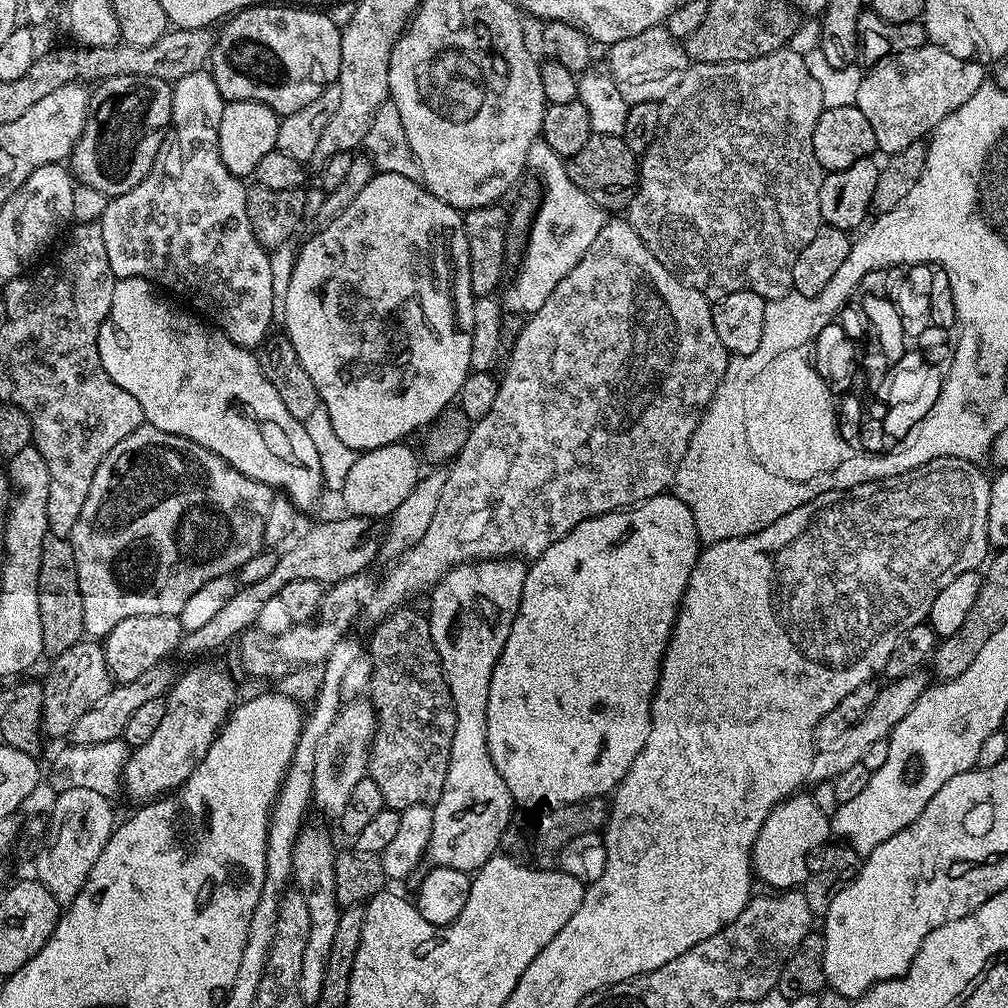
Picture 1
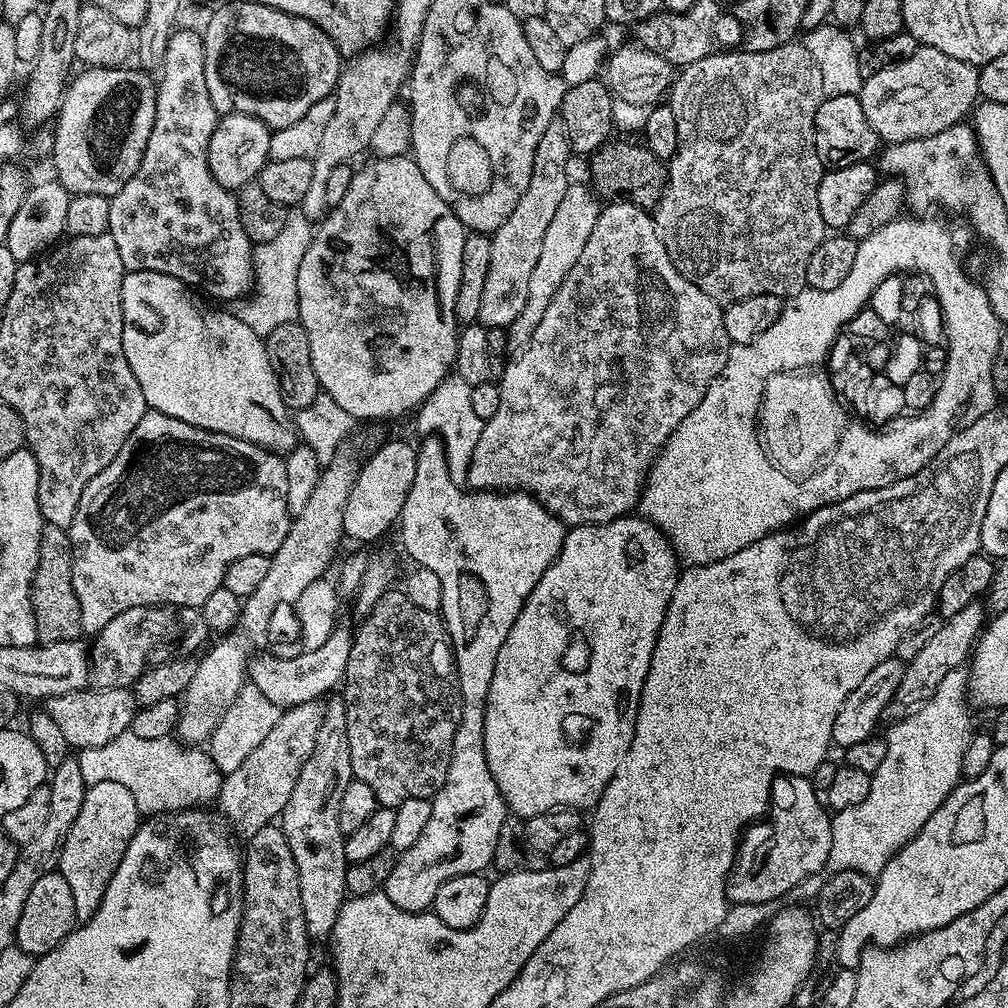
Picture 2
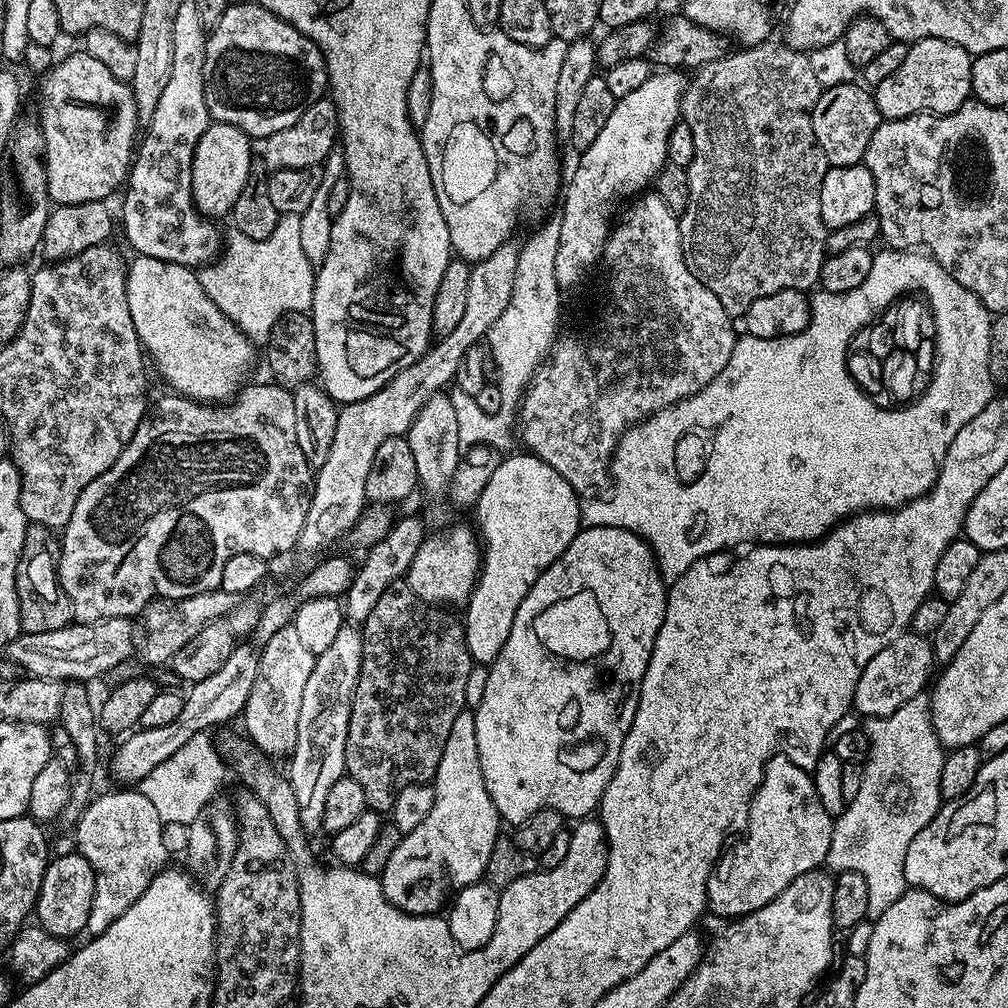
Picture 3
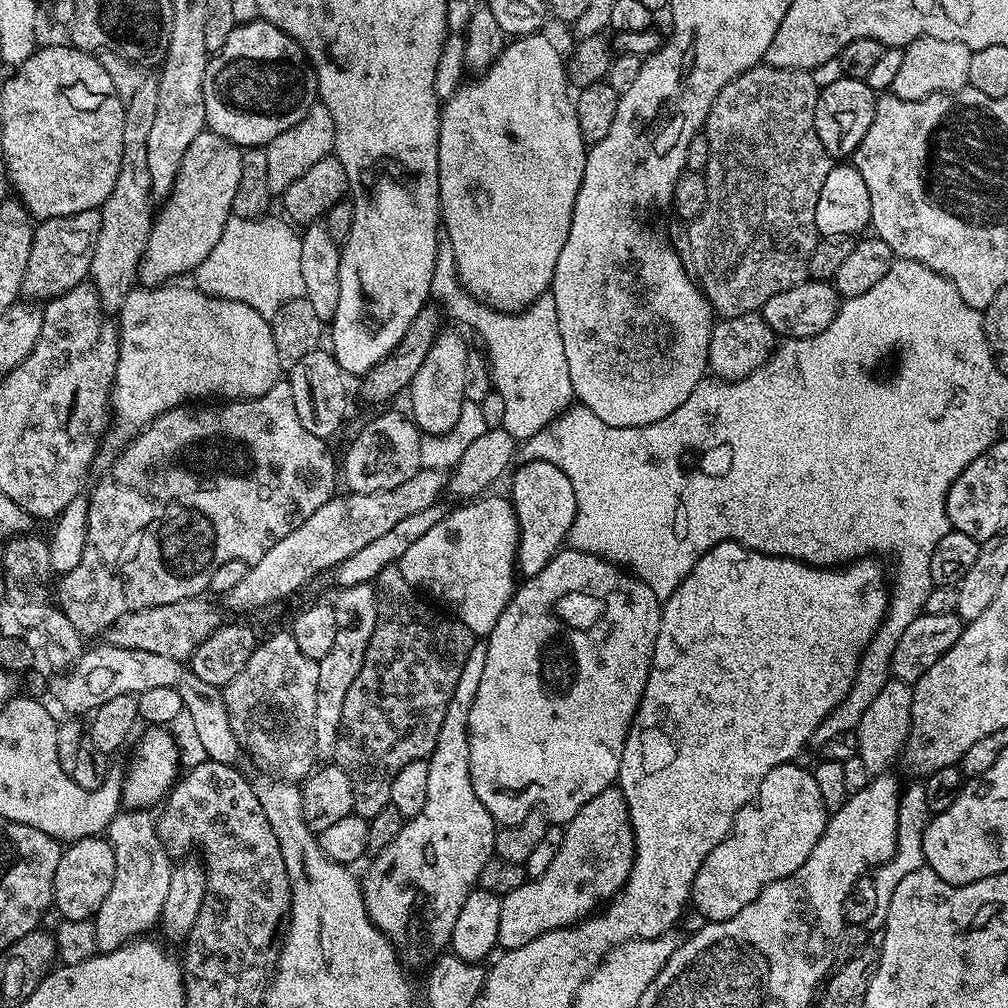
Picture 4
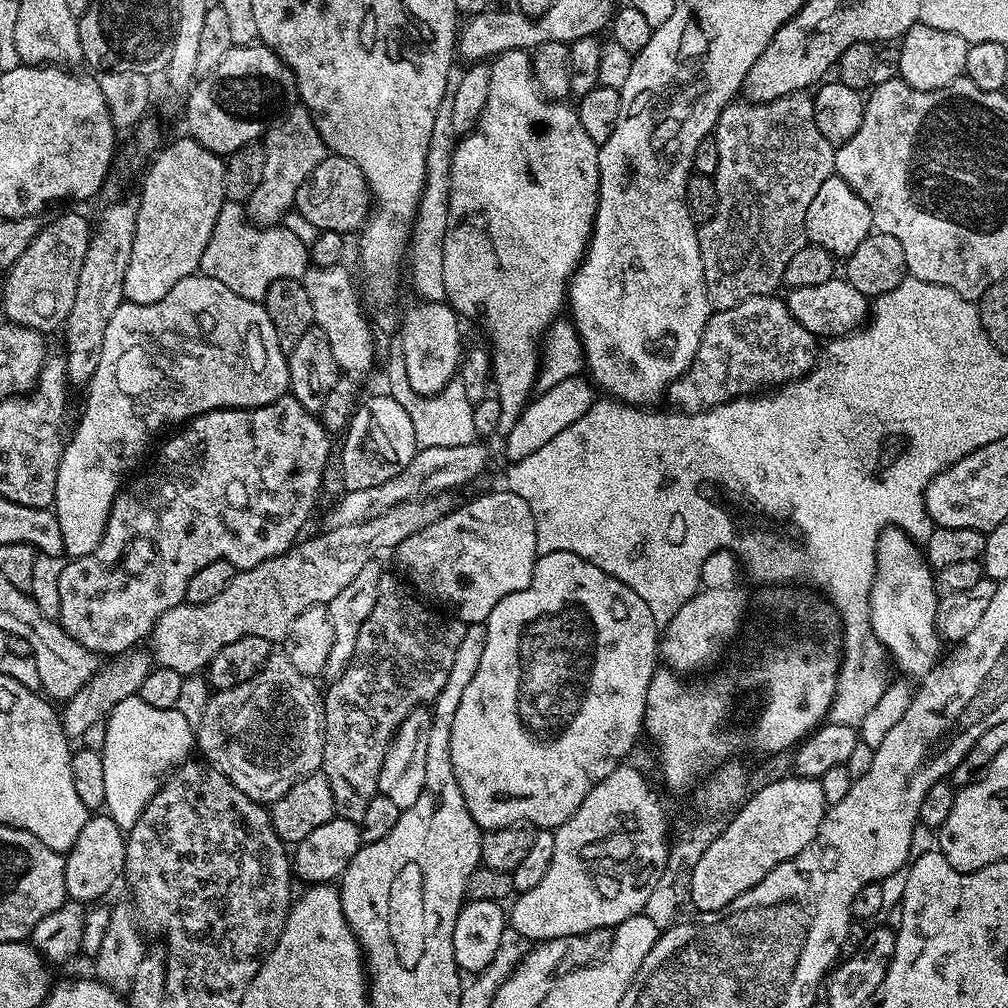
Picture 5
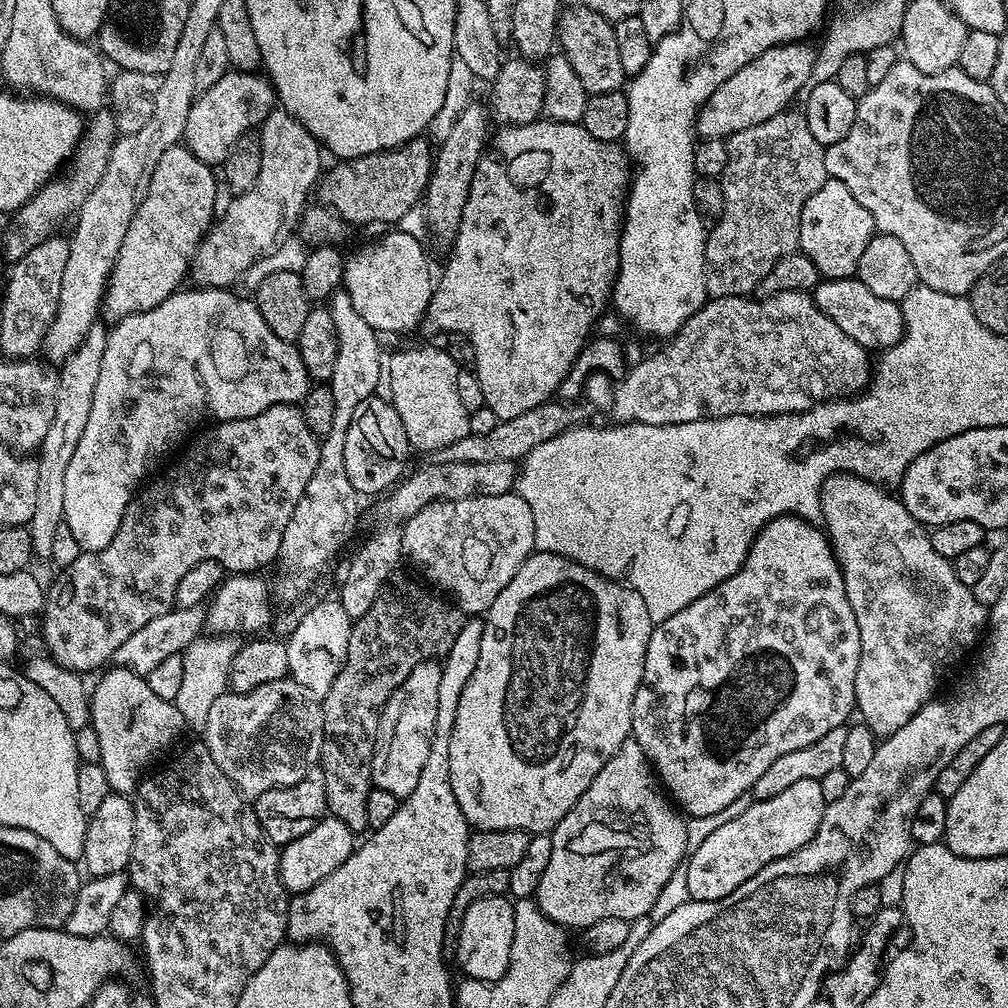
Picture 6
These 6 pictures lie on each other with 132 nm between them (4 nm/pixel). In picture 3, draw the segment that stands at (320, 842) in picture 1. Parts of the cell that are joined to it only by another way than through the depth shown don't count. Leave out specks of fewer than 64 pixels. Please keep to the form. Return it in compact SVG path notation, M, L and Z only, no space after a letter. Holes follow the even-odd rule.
M359 627L338 630L334 642L316 658L316 665L302 689L302 706L298 706L298 738L287 761L286 775L298 801L298 818L305 833L321 831L322 810L326 810L326 794L338 778L346 775L346 734L350 726L350 710L358 674L362 666L364 633Z

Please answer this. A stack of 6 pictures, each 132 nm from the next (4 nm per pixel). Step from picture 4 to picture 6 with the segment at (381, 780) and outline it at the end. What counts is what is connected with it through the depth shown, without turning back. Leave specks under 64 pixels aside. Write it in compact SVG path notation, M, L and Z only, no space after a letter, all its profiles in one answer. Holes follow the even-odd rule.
M393 575L392 579L384 583L378 598L374 598L370 610L366 610L366 614L359 616L353 623L346 662L338 678L334 678L334 686L322 698L324 741L318 766L326 782L328 812L334 818L346 822L346 826L350 826L353 834L369 831L366 798L374 787L372 759L378 738L380 711L386 706L390 694L394 694L394 690L402 686L402 682L410 674L410 670L414 670L414 666L418 666L423 660L439 661L448 655L450 646L454 646L458 634L462 634L462 626L466 622L466 613L443 595L429 590L423 583L415 584L408 576L400 575Z

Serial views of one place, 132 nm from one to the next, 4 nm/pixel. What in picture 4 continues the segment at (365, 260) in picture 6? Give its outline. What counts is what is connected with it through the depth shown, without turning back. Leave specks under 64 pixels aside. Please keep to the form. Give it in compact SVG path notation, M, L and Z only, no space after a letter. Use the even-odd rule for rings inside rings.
M441 330L434 338L430 354L426 354L426 362L422 362L418 374L414 374L412 387L406 392L406 396L412 399L410 419L421 433L448 433L458 422L458 416L465 402L464 379L469 351L470 345L456 332Z

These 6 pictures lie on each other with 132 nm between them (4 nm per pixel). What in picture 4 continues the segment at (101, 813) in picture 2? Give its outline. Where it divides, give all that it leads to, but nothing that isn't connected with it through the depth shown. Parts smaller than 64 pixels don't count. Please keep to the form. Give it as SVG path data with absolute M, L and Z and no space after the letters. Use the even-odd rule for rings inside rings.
M121 810L110 822L106 833L114 852L114 886L110 886L110 894L106 894L106 902L97 910L94 917L96 925L96 946L100 952L113 952L137 938L143 937L148 927L155 925L162 914L163 902L169 893L171 872L174 860L160 836L156 832L156 820L148 810Z

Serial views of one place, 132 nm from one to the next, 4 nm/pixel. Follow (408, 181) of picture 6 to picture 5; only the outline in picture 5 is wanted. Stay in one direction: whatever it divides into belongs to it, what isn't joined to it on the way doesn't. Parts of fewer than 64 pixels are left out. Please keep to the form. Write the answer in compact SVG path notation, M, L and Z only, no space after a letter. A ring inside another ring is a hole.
M328 154L322 162L318 162L318 166L314 166L314 170L310 170L306 182L298 186L294 212L310 227L316 228L317 233L349 234L348 232L359 233L363 229L365 222L368 221L368 213L373 207L372 191L364 181L362 170L358 170L358 166L354 166L354 162L346 158Z

